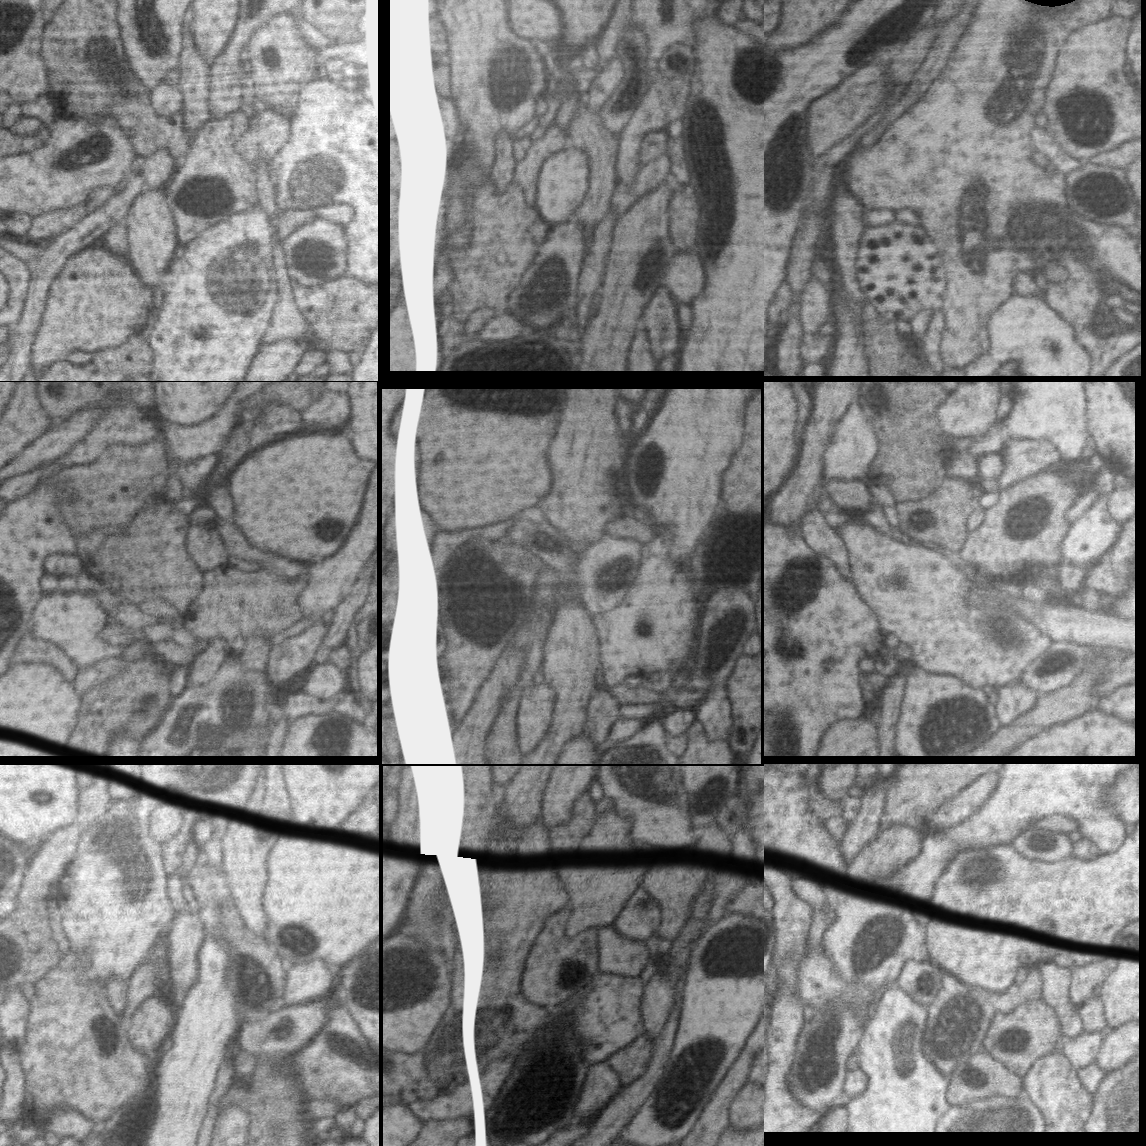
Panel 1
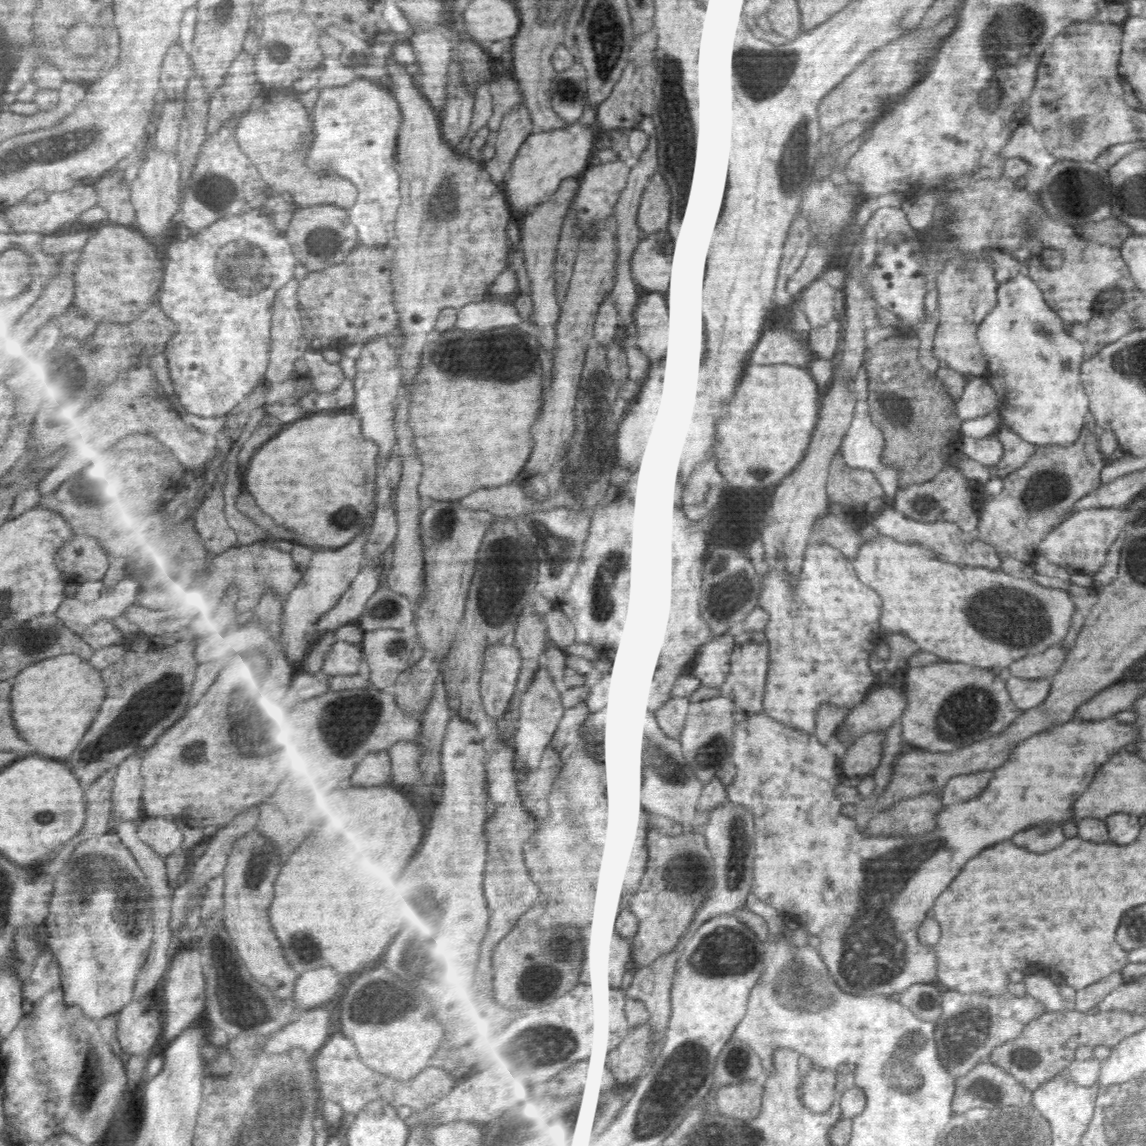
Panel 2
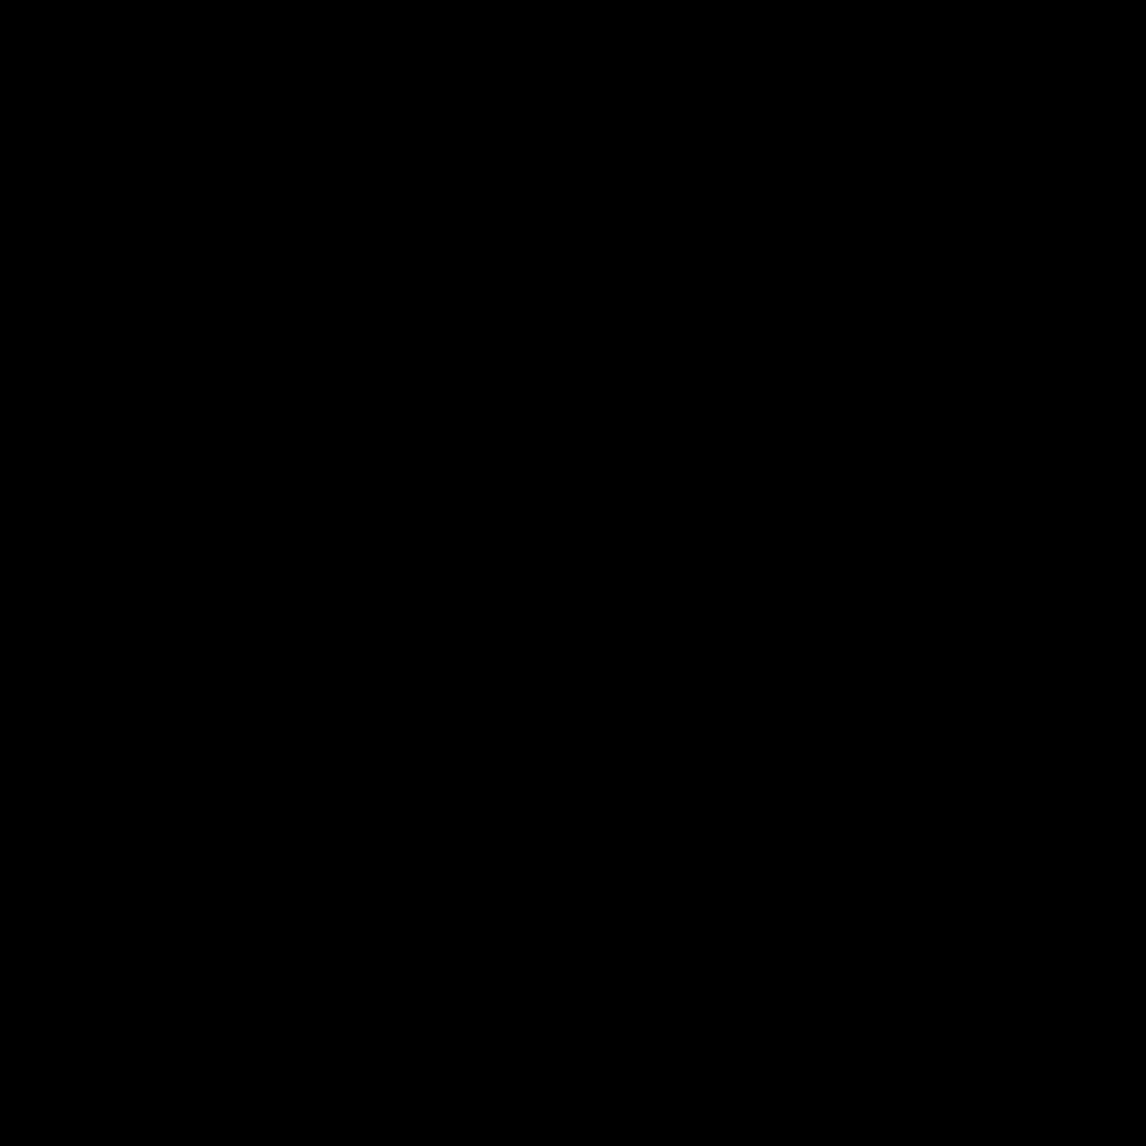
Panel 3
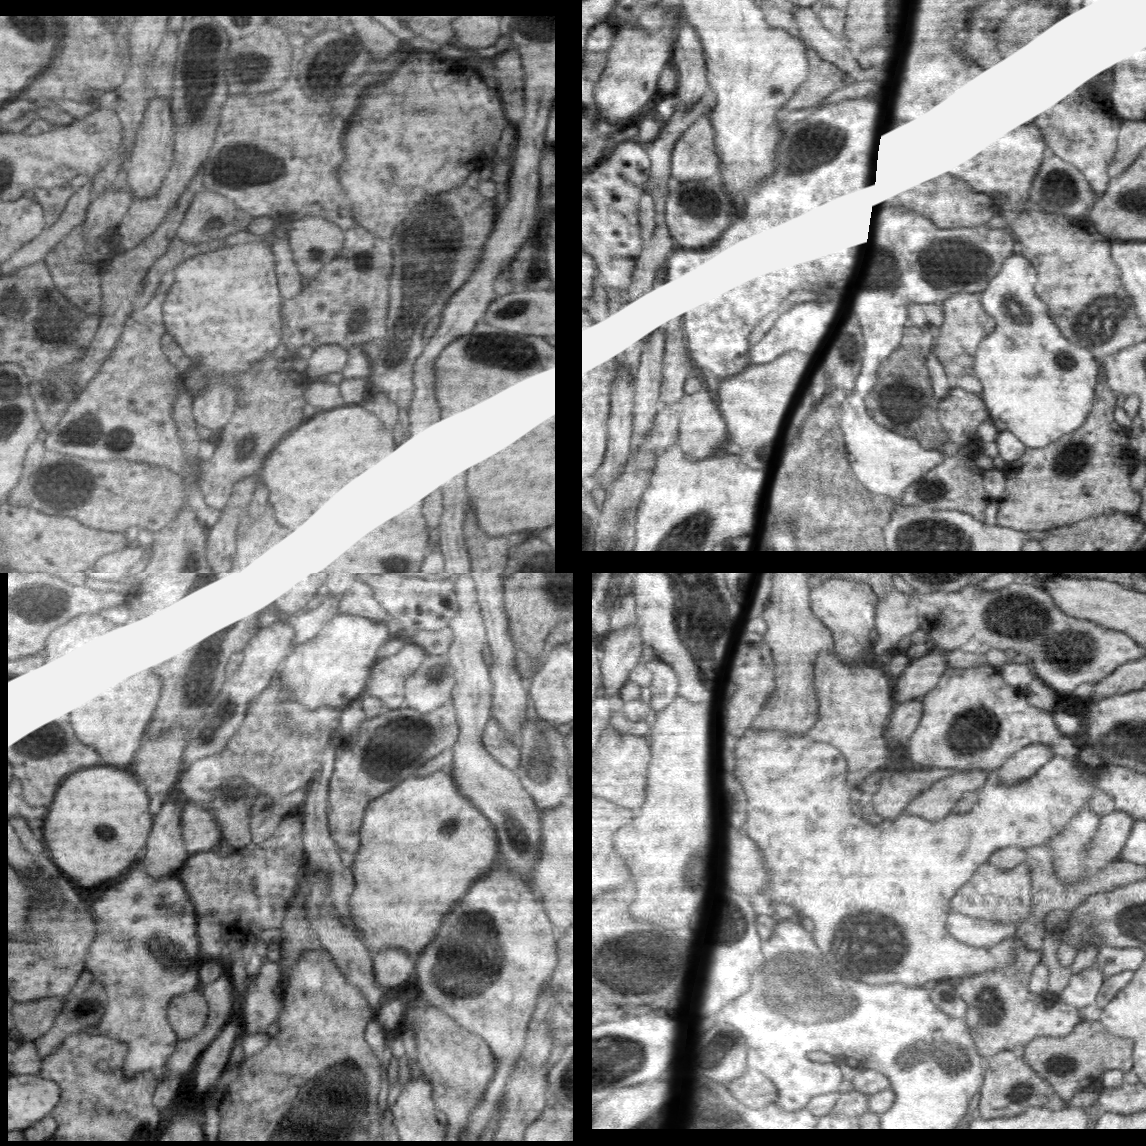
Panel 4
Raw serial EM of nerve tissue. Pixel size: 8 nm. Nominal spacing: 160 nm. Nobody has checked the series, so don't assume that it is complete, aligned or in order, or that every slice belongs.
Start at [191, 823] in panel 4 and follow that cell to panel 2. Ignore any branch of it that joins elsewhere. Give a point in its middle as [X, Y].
[162, 834]

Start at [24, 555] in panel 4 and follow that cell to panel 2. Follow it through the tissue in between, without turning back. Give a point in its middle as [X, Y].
[80, 560]

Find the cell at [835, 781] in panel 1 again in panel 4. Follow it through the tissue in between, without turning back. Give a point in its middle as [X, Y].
[904, 721]

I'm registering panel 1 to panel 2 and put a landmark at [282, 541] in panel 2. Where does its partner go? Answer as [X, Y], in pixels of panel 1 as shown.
[278, 554]

